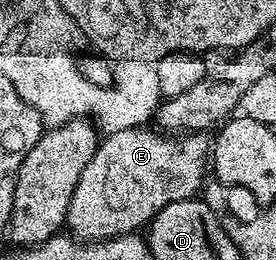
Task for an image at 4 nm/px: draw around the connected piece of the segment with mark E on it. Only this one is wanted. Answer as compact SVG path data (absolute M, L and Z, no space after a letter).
M152 127L107 134L97 144L90 163L86 163L86 171L82 171L78 187L74 187L66 222L71 236L83 242L111 241L113 237L124 237L127 233L143 230L156 218L158 211L162 211L162 207L195 198L206 181L204 168L207 170L210 165L210 141L206 138L198 133L169 135Z

